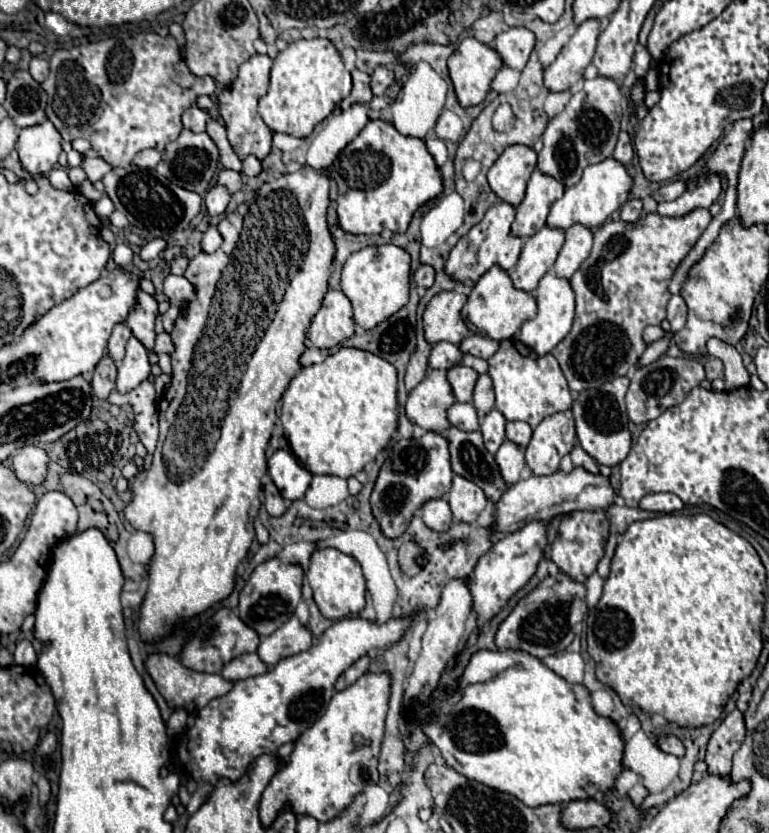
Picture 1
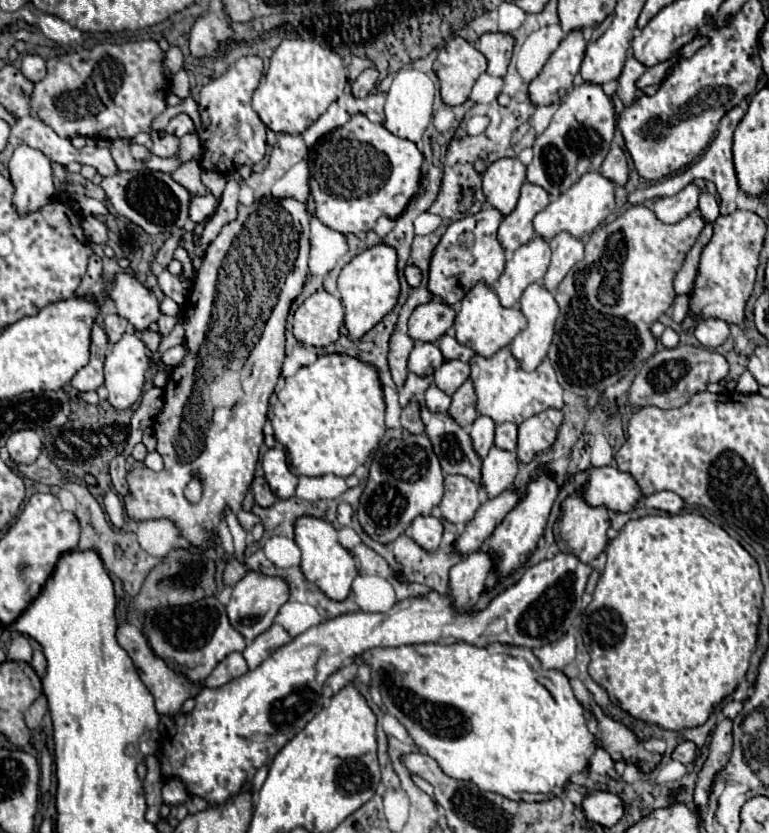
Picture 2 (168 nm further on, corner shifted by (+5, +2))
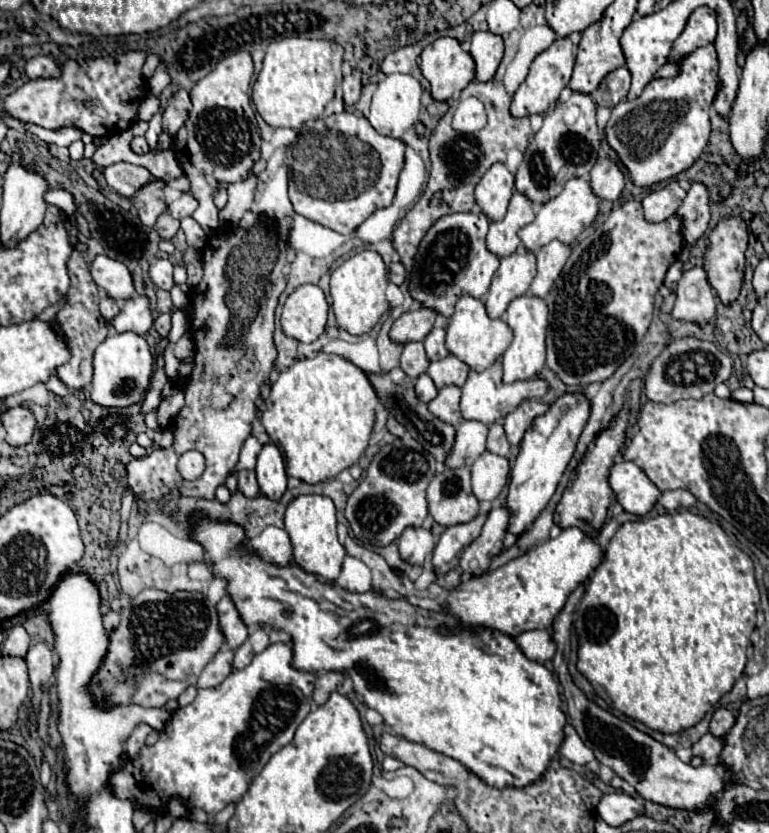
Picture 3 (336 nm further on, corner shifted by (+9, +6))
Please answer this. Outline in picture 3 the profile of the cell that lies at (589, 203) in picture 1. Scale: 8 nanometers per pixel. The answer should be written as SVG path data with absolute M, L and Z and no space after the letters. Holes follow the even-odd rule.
M578 177L566 181L562 193L558 197L550 199L546 205L542 205L540 211L536 213L536 219L518 233L524 249L526 251L538 251L540 247L550 243L552 239L560 239L560 241L570 245L596 219L600 203L602 203L602 199L592 191L590 181L584 181Z

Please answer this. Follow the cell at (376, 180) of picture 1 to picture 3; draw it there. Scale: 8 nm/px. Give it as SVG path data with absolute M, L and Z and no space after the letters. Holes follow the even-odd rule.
M346 111L340 115L320 117L298 135L298 141L294 145L294 163L290 167L288 183L294 211L306 219L334 229L336 233L352 233L376 209L392 205L398 175L404 167L404 151L406 145L400 139L380 135L366 117L358 117Z

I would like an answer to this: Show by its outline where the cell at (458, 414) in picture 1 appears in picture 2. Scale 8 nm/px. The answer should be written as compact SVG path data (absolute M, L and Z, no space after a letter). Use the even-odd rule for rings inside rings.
M430 385L426 389L426 407L434 413L446 413L450 407L450 397L442 393L436 385Z

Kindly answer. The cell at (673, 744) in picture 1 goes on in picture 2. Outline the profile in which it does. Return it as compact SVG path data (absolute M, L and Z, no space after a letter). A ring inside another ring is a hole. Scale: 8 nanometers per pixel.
M684 741L684 743L680 743L680 745L676 747L676 751L672 753L672 757L674 757L676 761L688 765L688 763L692 763L692 761L698 757L698 747L696 747L694 743L690 743L690 741Z

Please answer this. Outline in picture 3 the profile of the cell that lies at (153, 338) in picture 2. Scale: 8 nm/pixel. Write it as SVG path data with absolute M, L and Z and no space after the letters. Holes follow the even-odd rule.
M144 295L134 297L124 303L124 309L118 313L118 317L112 321L118 333L132 331L138 335L146 335L152 329L152 313L148 307L148 301Z

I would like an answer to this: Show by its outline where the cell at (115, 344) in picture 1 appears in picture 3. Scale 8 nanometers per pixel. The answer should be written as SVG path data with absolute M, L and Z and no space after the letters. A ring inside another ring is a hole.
M102 297L102 301L100 301L100 313L102 313L102 317L106 319L106 321L112 321L118 313L120 313L120 307L118 307L118 303L116 301L110 301L110 297Z

